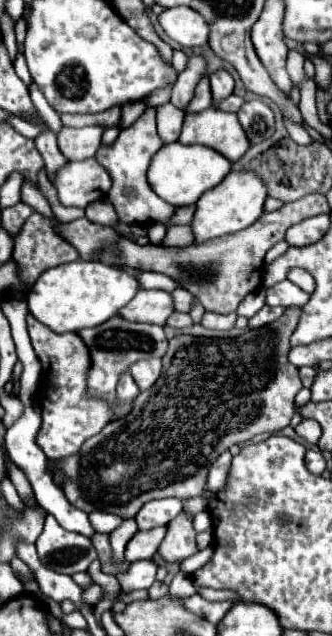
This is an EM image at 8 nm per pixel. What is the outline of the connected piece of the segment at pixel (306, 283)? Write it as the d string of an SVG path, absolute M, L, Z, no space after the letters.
M292 269L292 271L288 273L288 279L290 279L292 283L300 285L302 291L306 291L306 293L310 293L310 295L314 293L314 279L312 279L308 273L298 271L298 269Z

